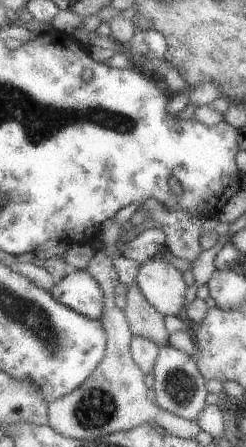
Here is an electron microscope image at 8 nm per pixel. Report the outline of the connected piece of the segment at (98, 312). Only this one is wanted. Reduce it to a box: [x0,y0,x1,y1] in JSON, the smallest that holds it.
[53,269,107,319]

